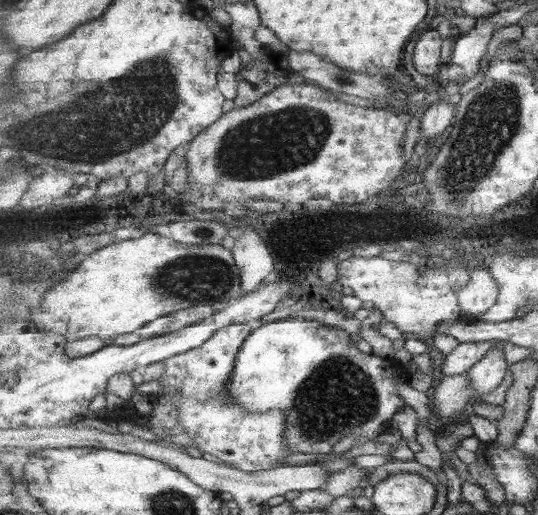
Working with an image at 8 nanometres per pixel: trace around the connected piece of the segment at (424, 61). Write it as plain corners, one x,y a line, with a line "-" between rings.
435,29
424,32
415,43
413,51
413,67
428,79
433,79
442,63
442,39

